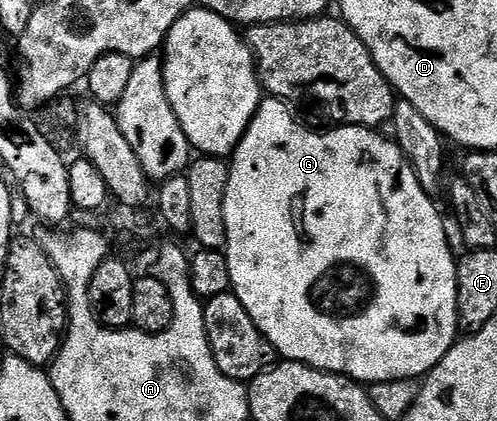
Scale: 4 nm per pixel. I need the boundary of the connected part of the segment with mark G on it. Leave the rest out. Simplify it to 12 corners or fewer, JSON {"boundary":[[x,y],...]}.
{"boundary":[[261,99],[231,291],[285,361],[420,380],[457,257],[395,139]]}

